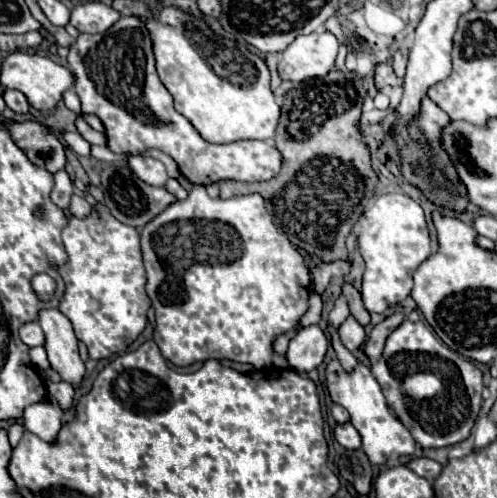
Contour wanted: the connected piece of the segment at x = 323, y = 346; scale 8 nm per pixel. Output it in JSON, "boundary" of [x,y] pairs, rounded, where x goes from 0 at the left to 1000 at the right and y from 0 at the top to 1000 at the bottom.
{"boundary":[[[642,651],[606,659],[598,675],[581,687],[581,703],[577,703],[581,735],[598,747],[622,747],[638,739],[654,719],[658,695],[662,695],[658,675]]]}

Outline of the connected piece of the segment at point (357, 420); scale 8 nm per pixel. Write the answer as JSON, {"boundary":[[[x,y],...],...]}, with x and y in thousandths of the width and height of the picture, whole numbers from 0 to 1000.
{"boundary":[[[670,723],[658,735],[658,779],[666,791],[666,803],[690,819],[698,819],[698,827],[706,831],[706,851],[718,859],[718,867],[730,880],[730,908],[742,916],[746,932],[775,932],[783,924],[787,912],[799,916],[831,916],[839,912],[839,888],[831,884],[827,867],[807,851],[807,843],[799,843],[799,835],[791,835],[791,827],[783,823],[775,795],[767,787],[767,775],[759,771],[759,763],[751,759],[746,743],[730,731],[718,731],[718,739],[698,751],[682,723]]]}

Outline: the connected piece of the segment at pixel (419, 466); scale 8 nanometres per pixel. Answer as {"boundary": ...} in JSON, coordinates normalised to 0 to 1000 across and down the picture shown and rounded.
{"boundary":[[[831,920],[831,924],[823,924],[819,936],[835,952],[843,952],[843,956],[851,956],[859,964],[875,964],[887,952],[887,940],[891,940],[883,928],[867,924],[867,920]]]}

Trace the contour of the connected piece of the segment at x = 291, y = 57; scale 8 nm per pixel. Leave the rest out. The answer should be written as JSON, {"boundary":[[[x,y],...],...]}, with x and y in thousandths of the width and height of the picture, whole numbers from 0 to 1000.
{"boundary":[[[626,64],[598,72],[565,108],[561,153],[565,161],[618,161],[658,153],[678,116],[682,80],[666,64]]]}

